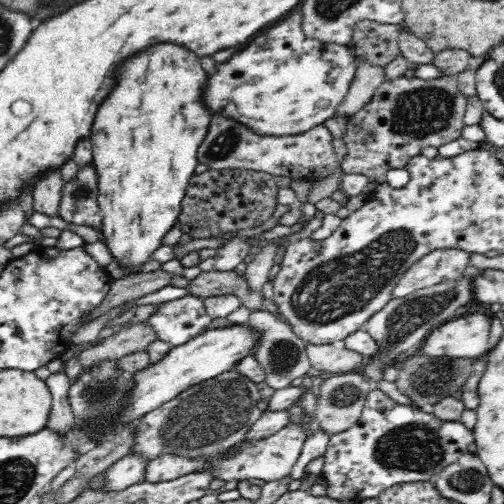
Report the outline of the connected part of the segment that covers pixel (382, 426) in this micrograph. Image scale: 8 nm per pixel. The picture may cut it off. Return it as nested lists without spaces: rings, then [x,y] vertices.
[[[373,388],[366,396],[360,418],[345,432],[330,437],[324,454],[324,467],[320,476],[326,484],[326,495],[343,501],[345,499],[377,498],[395,484],[434,480],[446,466],[466,454],[468,446],[475,442],[473,430],[461,421],[440,420],[428,409],[418,411],[409,405],[398,404],[383,391]]]

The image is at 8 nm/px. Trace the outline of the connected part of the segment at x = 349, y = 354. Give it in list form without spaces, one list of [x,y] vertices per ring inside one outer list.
[[[310,344],[306,352],[311,366],[320,372],[333,375],[358,373],[365,366],[367,357],[339,344]]]

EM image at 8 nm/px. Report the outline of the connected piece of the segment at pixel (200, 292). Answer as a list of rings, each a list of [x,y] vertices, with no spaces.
[[[202,271],[194,279],[189,280],[185,286],[188,295],[198,298],[208,298],[210,296],[222,296],[234,294],[238,296],[242,305],[251,310],[270,309],[278,319],[276,307],[271,300],[265,300],[261,292],[249,292],[244,274],[230,272],[204,272]]]

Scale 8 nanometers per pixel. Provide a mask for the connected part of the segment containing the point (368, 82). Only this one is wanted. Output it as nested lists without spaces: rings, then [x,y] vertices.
[[[366,62],[356,63],[355,75],[344,100],[338,105],[337,112],[340,116],[358,112],[372,100],[374,92],[382,85],[382,82],[385,82],[383,67],[370,66]]]

